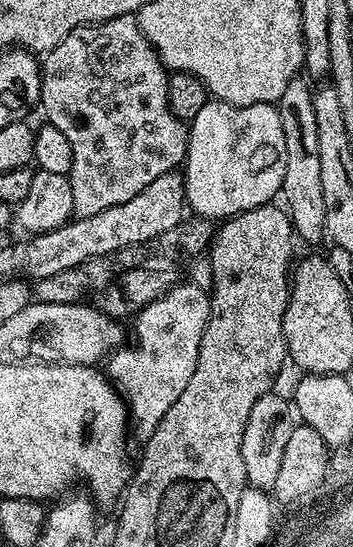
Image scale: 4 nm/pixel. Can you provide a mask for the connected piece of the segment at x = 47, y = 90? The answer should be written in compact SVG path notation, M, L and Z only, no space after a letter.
M136 16L116 17L110 21L98 21L92 25L80 25L67 39L63 39L55 46L50 53L44 54L41 66L41 99L39 102L40 112L45 112L44 120L50 125L59 127L67 143L71 143L71 171L67 174L73 192L73 217L85 217L96 215L107 207L114 207L116 204L126 203L135 197L143 188L150 186L159 176L164 173L174 172L184 162L187 143L189 142L189 127L186 122L180 121L171 111L167 87L169 83L170 70L165 68L161 57L153 48L149 40L143 35Z

